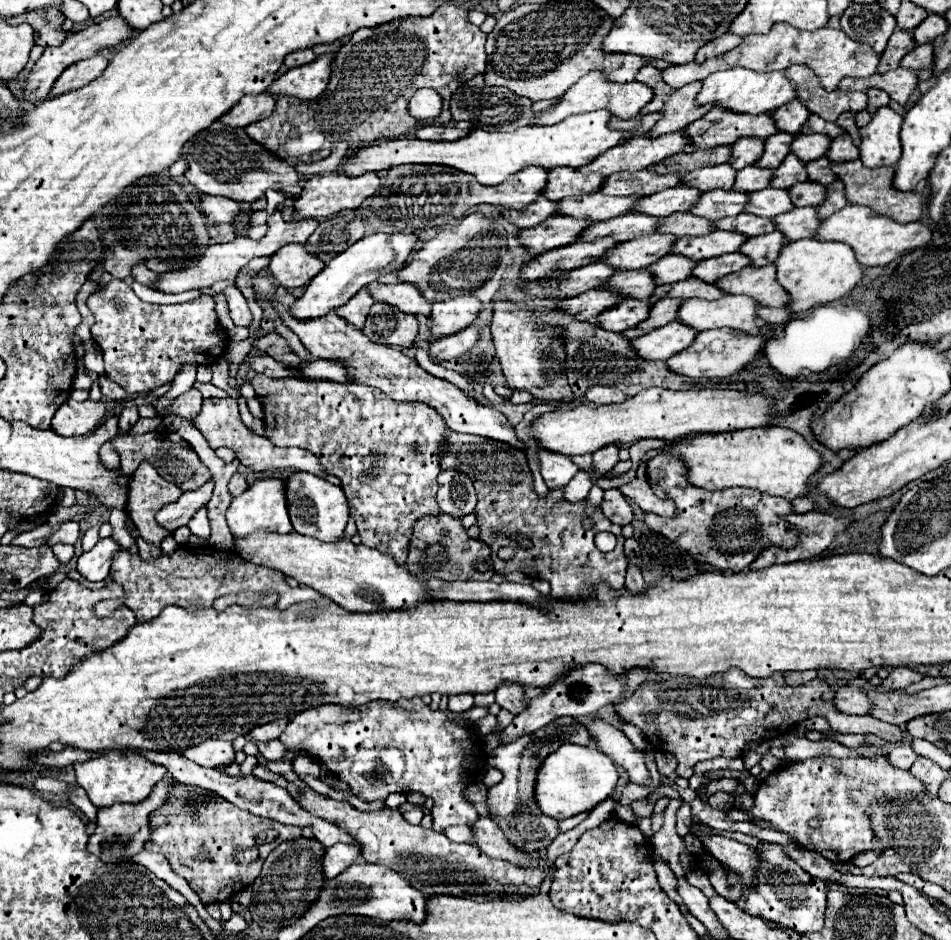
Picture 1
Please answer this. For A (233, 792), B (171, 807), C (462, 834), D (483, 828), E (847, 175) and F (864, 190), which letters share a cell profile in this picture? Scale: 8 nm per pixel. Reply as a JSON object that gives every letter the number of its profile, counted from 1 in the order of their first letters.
{"A":1,"B":2,"C":3,"D":4,"E":5,"F":5}

